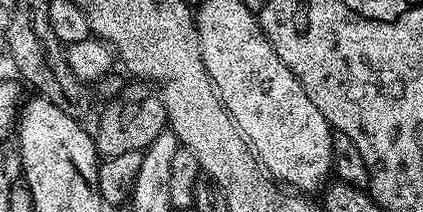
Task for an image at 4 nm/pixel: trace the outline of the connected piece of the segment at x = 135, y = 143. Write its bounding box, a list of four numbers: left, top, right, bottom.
[94,82,166,158]

